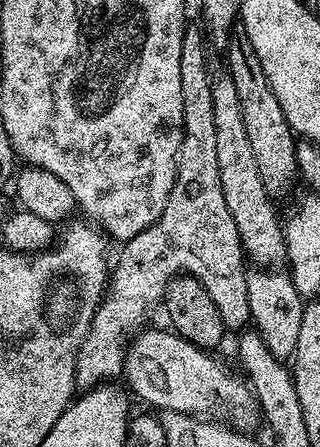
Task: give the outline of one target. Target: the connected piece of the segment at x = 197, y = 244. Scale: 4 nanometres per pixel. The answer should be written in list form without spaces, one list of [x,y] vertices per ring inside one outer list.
[[[194,23],[187,24],[182,40],[180,53],[180,91],[184,95],[184,139],[180,143],[176,183],[172,183],[172,195],[168,195],[168,203],[164,205],[164,215],[121,246],[122,254],[118,262],[113,262],[112,272],[108,277],[108,288],[94,312],[88,335],[78,352],[74,384],[79,390],[94,389],[97,385],[105,385],[123,376],[122,358],[126,346],[132,338],[147,324],[154,304],[161,302],[166,296],[166,288],[173,277],[185,275],[194,277],[212,295],[212,303],[220,311],[222,321],[227,330],[242,331],[251,324],[248,307],[248,258],[242,252],[240,231],[236,231],[236,219],[232,219],[232,211],[228,211],[228,203],[224,203],[224,190],[220,188],[220,170],[216,160],[216,115],[212,111],[211,74],[206,74],[207,44],[204,33]]]

